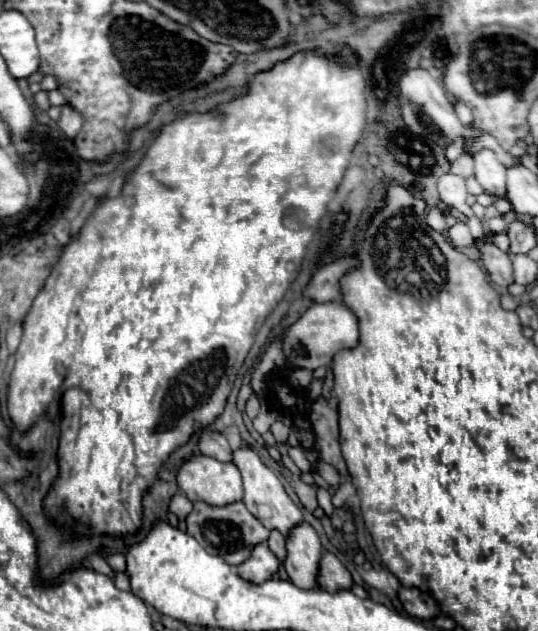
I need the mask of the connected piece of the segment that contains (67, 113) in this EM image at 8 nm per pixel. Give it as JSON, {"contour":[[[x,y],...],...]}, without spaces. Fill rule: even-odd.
{"contour":[[[63,106],[61,108],[61,118],[57,122],[57,126],[61,128],[61,132],[65,132],[69,138],[75,138],[83,126],[83,118],[79,116],[77,110],[73,110],[71,106]]]}

